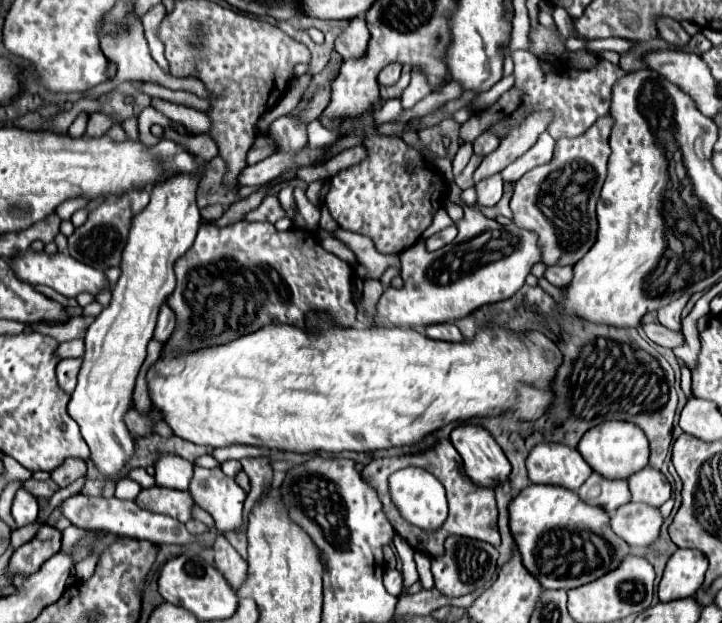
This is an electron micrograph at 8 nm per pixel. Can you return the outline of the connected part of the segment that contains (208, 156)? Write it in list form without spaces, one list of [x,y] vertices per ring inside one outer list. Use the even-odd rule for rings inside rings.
[[[164,128],[164,136],[173,140],[175,143],[186,147],[192,153],[204,161],[209,162],[218,156],[218,149],[213,138],[207,133],[198,135],[180,135],[176,131]]]

